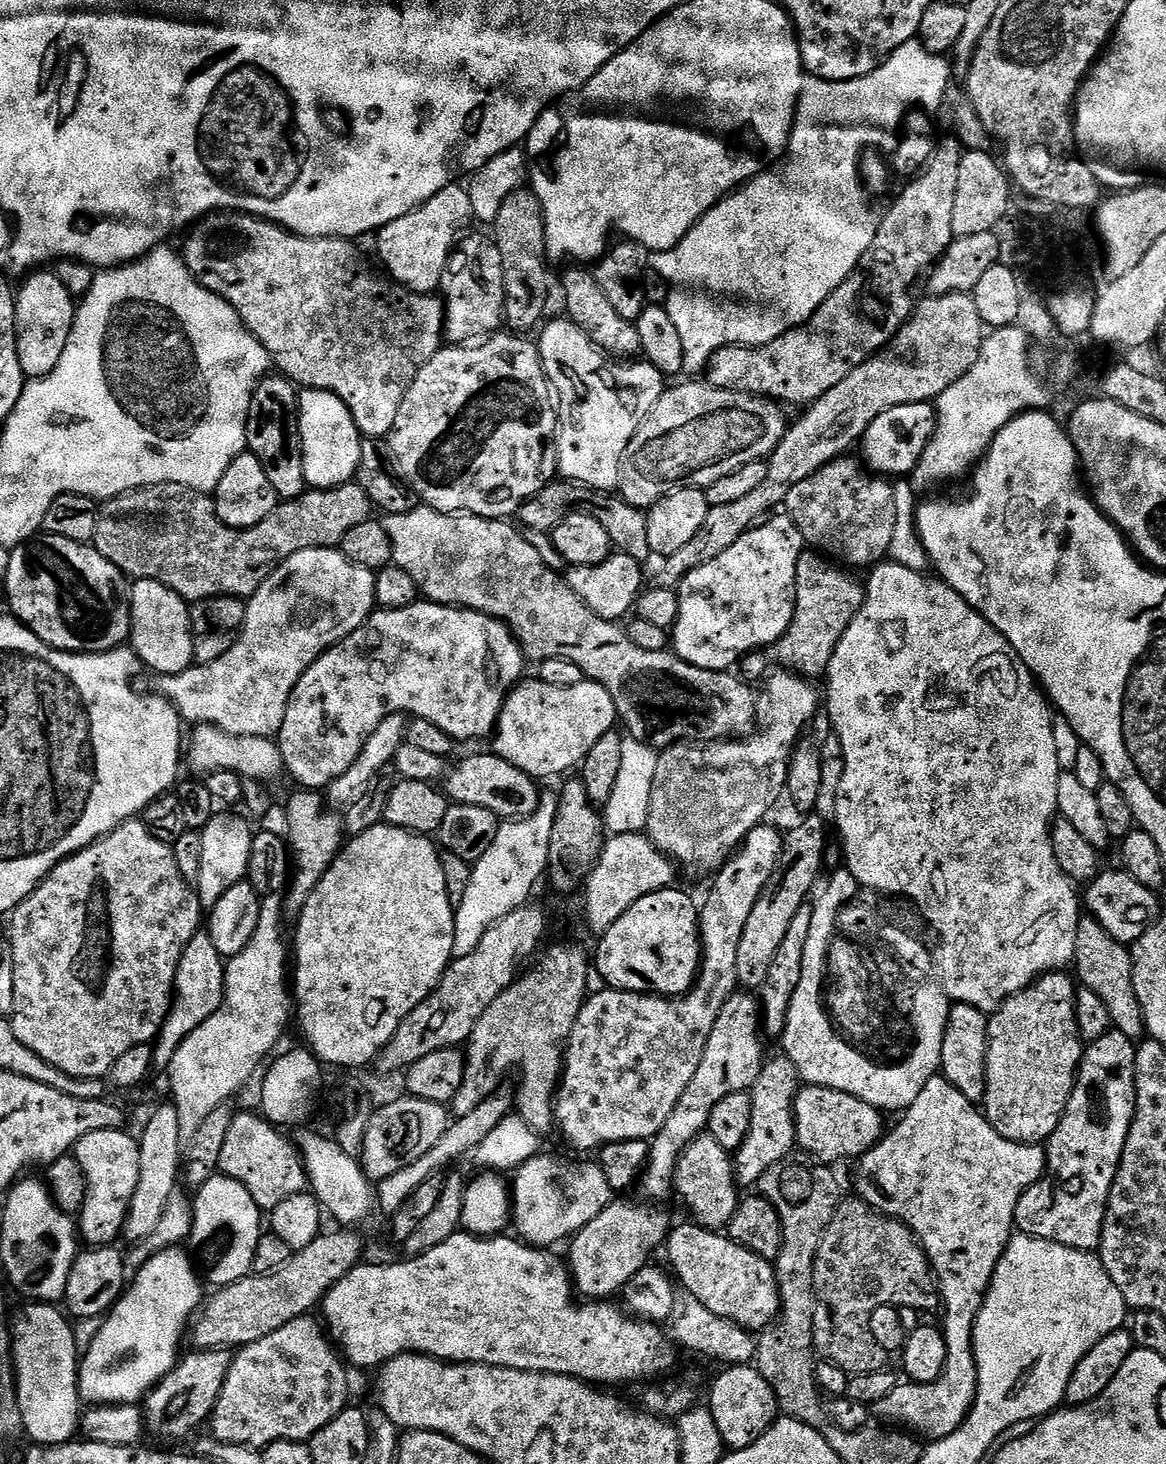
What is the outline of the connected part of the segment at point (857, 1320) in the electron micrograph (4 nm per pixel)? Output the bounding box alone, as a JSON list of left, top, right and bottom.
[813,1198,941,1377]

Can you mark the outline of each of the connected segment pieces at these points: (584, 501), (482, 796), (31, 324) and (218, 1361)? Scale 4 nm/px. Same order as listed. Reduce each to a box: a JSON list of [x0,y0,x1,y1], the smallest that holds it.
[[518,478,653,562],[442,756,541,822],[15,271,78,380],[142,1348,233,1440]]

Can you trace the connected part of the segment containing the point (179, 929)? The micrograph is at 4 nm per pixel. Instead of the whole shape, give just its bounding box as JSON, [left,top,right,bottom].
[8,819,202,1078]

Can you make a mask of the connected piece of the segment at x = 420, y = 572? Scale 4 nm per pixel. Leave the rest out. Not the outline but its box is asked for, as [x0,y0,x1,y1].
[382,506,758,750]

